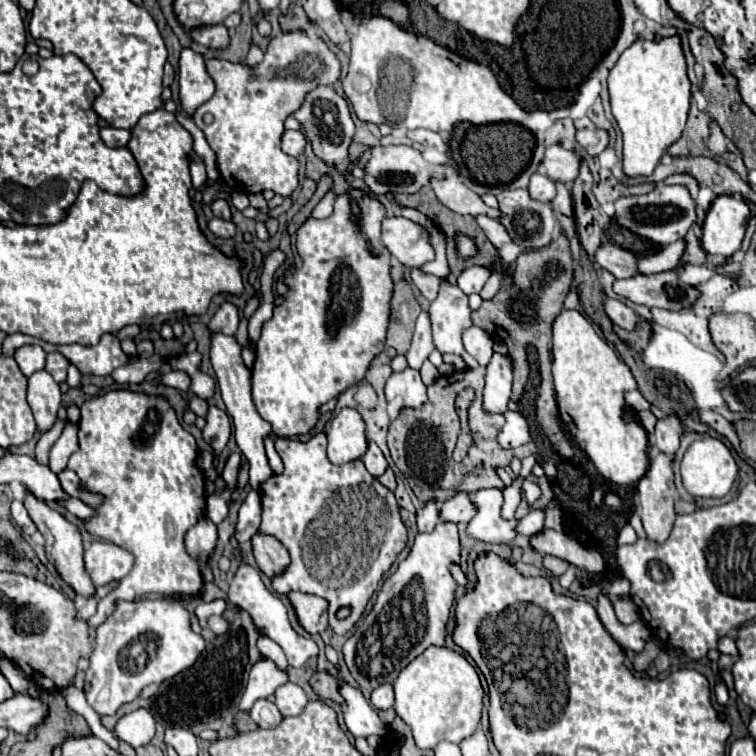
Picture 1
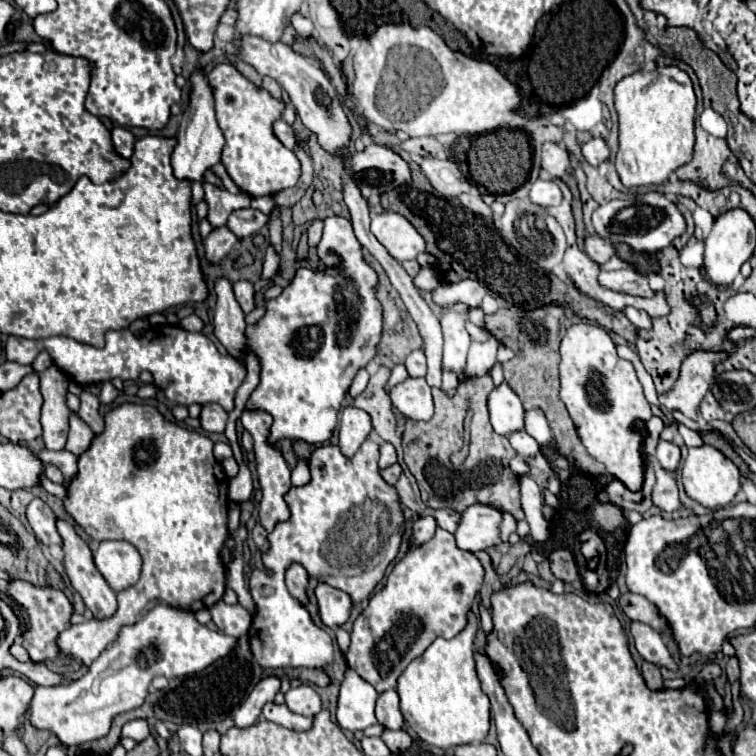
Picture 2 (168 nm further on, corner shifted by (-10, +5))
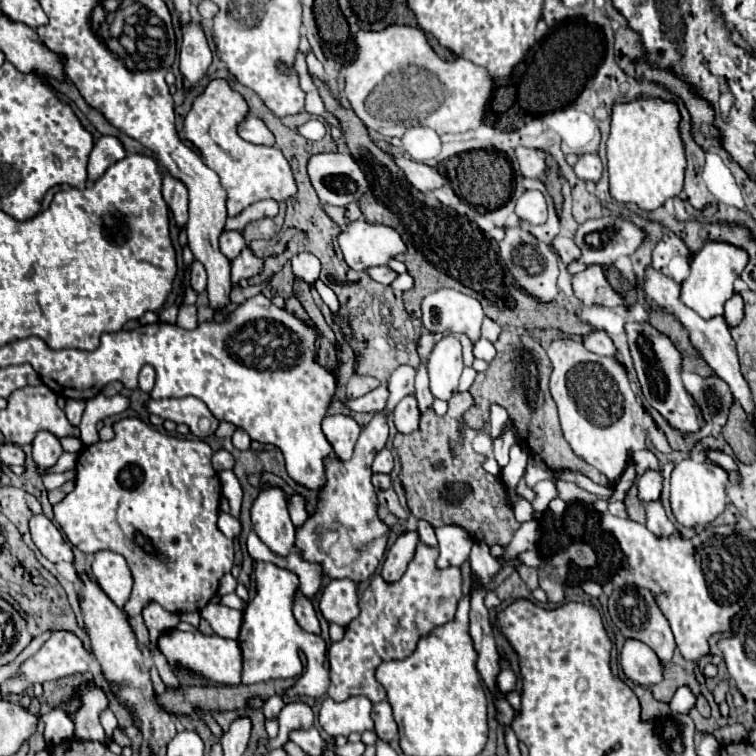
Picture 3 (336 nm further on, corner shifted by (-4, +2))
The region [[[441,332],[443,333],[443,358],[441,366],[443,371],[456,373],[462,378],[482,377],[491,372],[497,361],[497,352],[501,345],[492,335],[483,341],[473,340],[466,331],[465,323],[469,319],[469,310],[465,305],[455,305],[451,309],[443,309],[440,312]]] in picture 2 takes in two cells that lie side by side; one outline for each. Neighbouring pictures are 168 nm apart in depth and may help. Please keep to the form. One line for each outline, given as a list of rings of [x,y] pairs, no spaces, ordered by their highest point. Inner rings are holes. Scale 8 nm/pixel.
[[[455,305],[440,312],[441,332],[443,333],[443,371],[463,375],[467,364],[467,354],[471,346],[471,336],[465,323],[469,319],[469,310],[465,305]]]
[[[492,335],[483,341],[471,341],[462,378],[482,377],[489,374],[497,361],[496,356],[500,345],[501,343]]]

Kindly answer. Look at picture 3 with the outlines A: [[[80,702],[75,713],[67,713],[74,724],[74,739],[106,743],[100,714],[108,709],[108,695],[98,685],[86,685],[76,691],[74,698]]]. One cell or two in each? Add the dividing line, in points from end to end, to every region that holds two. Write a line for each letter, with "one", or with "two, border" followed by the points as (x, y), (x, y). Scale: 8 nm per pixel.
A: one

